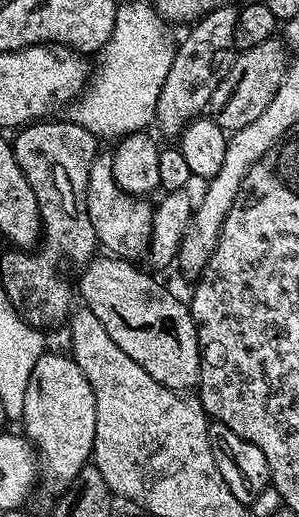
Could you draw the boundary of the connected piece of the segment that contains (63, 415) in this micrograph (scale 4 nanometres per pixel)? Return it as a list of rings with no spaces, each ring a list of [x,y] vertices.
[[[45,351],[37,359],[33,375],[29,375],[21,422],[22,432],[35,446],[41,485],[54,495],[62,494],[92,460],[91,448],[97,427],[93,387],[89,387],[89,379],[85,379],[85,371],[77,367],[75,358],[63,353]]]

